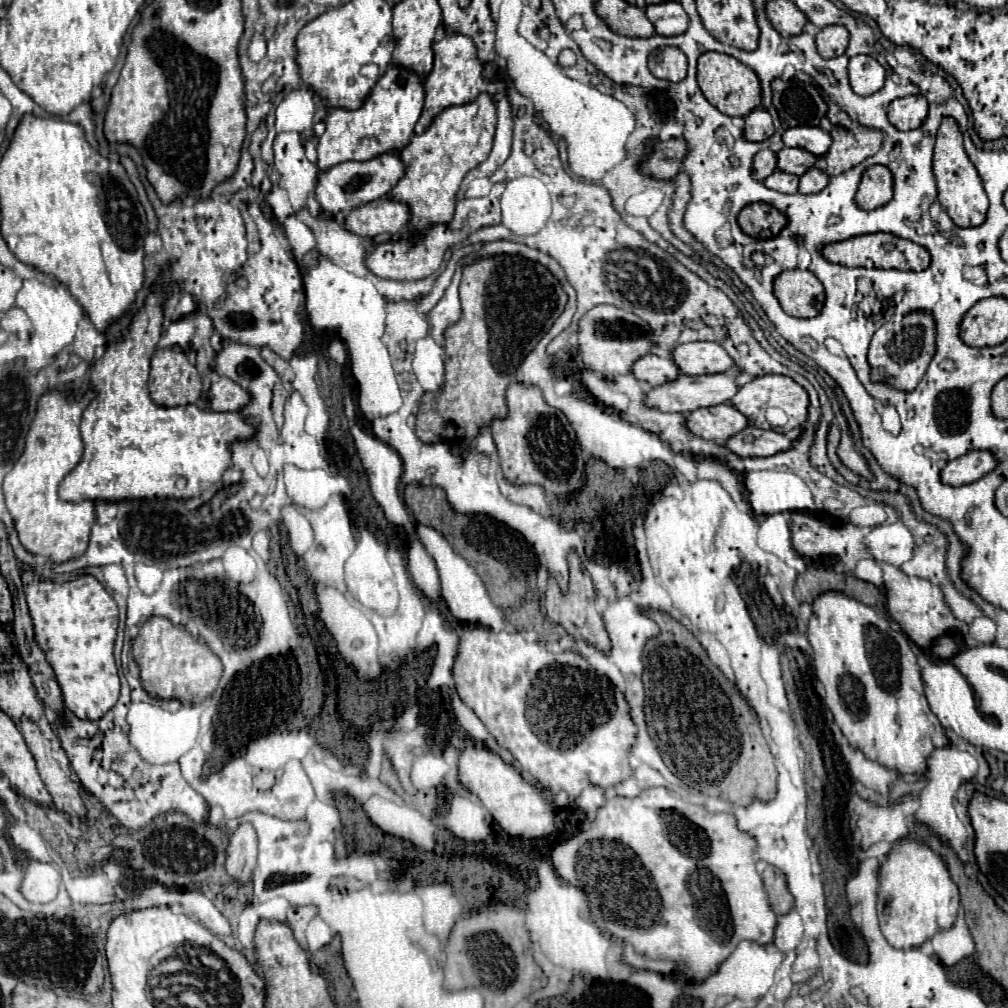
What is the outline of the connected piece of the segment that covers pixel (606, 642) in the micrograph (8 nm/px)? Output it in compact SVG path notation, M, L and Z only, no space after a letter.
M570 550L568 554L568 564L570 564L570 584L568 590L562 592L556 578L548 578L546 582L546 592L544 592L544 606L546 606L546 616L550 618L550 622L556 622L560 626L564 626L568 630L570 636L574 638L582 638L590 644L594 644L598 650L608 652L610 650L610 638L608 632L604 628L602 616L596 610L596 592L594 592L594 584L590 580L590 574L584 572L582 568L582 560L576 554L576 550Z

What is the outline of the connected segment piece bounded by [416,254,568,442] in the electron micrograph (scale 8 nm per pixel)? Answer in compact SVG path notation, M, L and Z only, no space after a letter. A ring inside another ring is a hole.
M496 254L488 258L478 258L476 262L464 266L460 282L460 302L462 316L456 324L448 326L444 332L446 350L446 378L438 392L426 392L422 396L416 414L416 434L424 442L432 440L466 440L470 442L484 424L496 416L506 416L504 394L508 384L516 376L518 364L532 352L532 348L550 330L554 320L564 312L568 296L564 294L560 282L538 262L524 256Z

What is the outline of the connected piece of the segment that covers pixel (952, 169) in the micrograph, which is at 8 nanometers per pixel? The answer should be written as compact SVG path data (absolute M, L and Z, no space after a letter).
M946 116L938 128L936 134L936 148L934 148L934 176L938 184L938 200L942 208L948 212L948 216L954 220L960 228L974 228L982 226L988 216L988 196L982 186L982 178L974 164L970 162L964 144L962 144L962 132L954 118Z

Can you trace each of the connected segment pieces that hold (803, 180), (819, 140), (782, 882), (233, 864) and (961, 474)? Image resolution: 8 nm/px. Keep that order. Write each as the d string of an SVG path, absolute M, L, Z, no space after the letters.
M814 166L814 168L810 168L804 176L800 176L800 188L798 188L798 192L802 192L802 194L822 192L822 190L828 186L828 182L830 182L828 174Z
M797 126L788 128L782 136L786 146L792 148L804 148L816 156L824 156L828 148L832 146L832 138L828 132L824 132L820 127Z
M768 864L762 872L762 878L764 878L764 886L766 886L766 892L768 892L768 900L772 904L772 910L776 914L790 912L792 906L794 906L794 896L788 890L784 874L776 866Z
M244 822L232 834L232 842L228 848L228 858L226 858L228 874L234 876L240 884L248 882L256 866L256 856L258 856L256 830L252 824Z
M972 450L956 460L950 460L942 470L942 482L950 486L962 486L976 482L984 474L990 474L998 466L998 460L990 450Z

